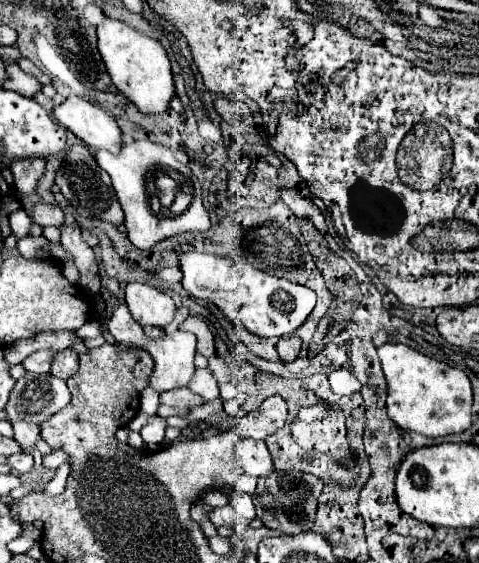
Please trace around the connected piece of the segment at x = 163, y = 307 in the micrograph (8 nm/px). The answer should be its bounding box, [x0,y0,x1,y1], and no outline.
[124,282,176,328]

